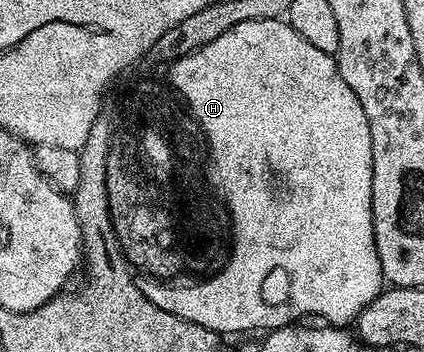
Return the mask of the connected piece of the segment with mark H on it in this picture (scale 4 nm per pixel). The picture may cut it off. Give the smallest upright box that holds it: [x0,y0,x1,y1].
[99,20,385,334]

